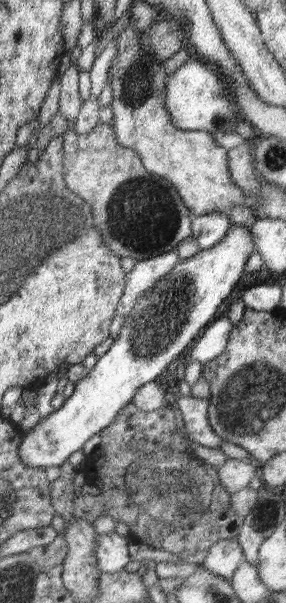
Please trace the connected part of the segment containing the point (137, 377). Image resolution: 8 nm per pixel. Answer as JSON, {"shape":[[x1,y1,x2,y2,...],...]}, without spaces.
{"shape":[[233,224,227,237,216,246,199,250,192,258,179,259,175,267,153,288,138,297,110,349,99,358,87,375,76,382,74,392,68,400,59,409,53,410,52,414,41,418,33,430,24,433,24,441,20,447,21,462,33,468,61,467,67,462,69,455,79,449,83,450,85,441,112,425,124,407,135,399,136,392,157,379,171,361,181,357,185,353,183,349,187,349,195,341,199,331,205,329,209,321,213,321,213,317,217,315,217,307,231,295,243,273,246,273,249,256,254,251,256,246,252,234,245,227]]}

